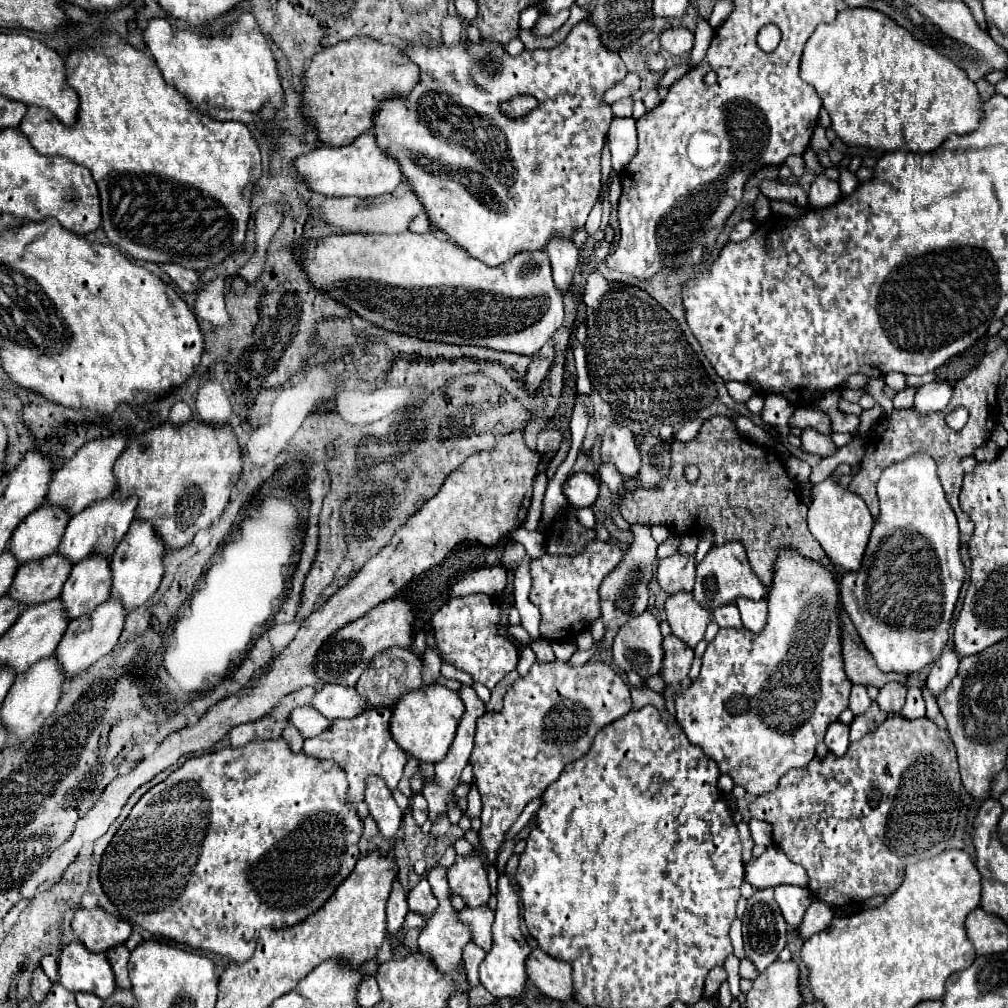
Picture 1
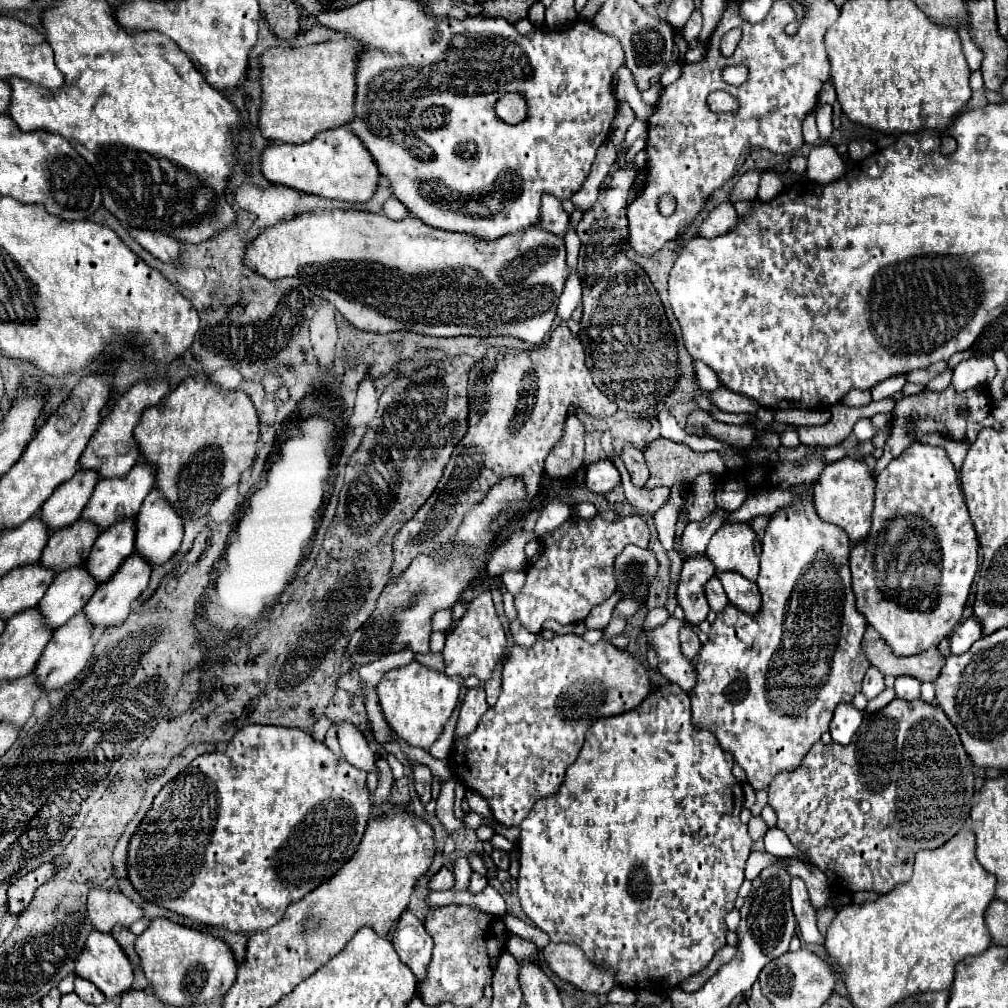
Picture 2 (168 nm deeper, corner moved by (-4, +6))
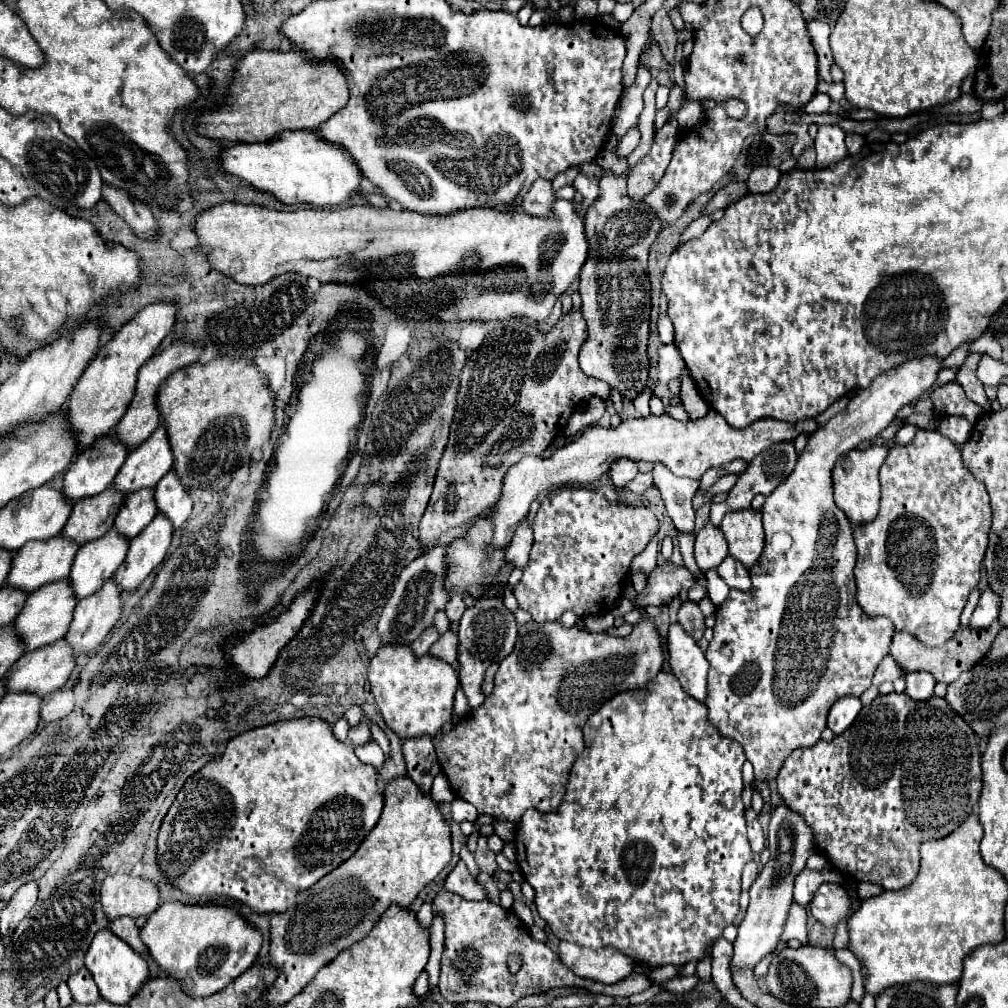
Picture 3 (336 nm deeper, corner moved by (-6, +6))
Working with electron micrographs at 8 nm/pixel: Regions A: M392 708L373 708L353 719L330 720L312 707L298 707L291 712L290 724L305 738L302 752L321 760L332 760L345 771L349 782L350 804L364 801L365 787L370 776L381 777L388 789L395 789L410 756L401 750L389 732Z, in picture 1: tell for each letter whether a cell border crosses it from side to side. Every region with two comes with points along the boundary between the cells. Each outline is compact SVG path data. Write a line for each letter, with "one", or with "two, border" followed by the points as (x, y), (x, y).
A: two, border (333, 720), (328, 729), (305, 739)

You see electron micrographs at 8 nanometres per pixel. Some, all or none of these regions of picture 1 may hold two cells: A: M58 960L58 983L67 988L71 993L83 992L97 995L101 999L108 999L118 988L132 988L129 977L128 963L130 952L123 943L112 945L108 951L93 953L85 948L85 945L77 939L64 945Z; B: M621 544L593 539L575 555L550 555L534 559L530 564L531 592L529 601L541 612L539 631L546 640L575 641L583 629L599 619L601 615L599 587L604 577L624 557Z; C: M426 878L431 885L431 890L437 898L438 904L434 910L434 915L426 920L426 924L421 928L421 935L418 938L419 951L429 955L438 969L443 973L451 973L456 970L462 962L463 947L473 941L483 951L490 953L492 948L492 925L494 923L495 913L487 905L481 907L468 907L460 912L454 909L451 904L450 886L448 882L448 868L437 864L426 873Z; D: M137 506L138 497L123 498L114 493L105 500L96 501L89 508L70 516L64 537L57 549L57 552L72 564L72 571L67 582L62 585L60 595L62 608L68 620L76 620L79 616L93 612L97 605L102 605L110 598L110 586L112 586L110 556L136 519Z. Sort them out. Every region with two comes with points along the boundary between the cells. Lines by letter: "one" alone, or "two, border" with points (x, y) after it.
A: two, border (106, 952), (107, 960), (118, 987)
B: one
C: two, border (458, 912), (457, 917), (470, 929), (472, 940)
D: two, border (109, 556), (92, 554), (72, 564)

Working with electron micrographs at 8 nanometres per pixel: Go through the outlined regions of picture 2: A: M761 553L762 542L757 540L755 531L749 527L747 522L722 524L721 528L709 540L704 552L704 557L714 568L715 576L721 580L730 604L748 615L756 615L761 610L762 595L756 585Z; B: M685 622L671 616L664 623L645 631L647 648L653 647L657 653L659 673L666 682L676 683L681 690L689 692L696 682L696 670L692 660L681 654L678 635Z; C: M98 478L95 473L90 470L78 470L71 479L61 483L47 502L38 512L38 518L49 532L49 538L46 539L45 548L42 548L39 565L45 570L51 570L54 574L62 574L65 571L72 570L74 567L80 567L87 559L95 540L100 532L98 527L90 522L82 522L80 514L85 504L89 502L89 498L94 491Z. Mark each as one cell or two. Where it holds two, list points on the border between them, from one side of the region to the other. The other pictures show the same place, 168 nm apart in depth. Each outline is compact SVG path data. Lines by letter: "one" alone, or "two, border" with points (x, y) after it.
A: two, border (715, 575), (730, 570), (755, 582)
B: one
C: two, border (79, 518), (65, 526), (51, 533)

